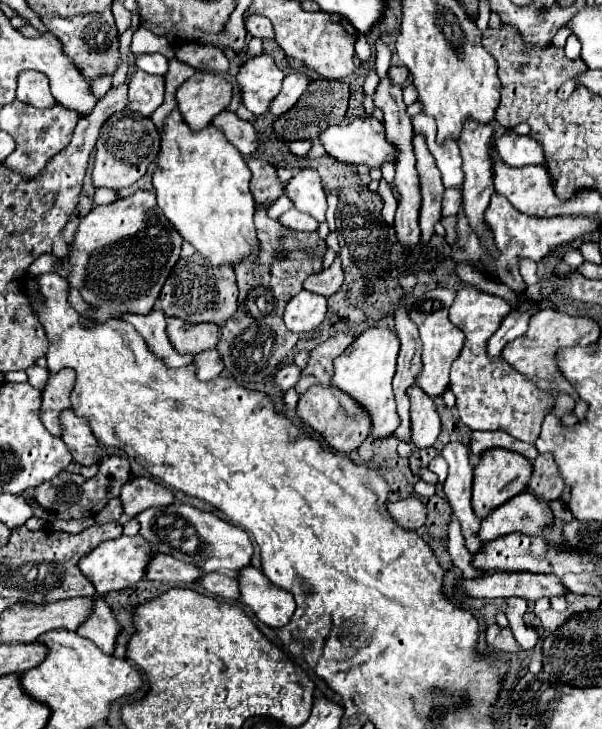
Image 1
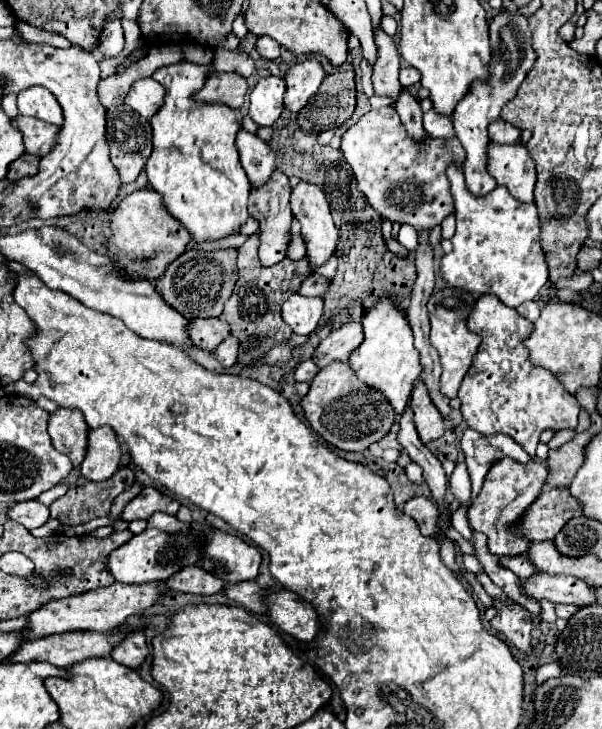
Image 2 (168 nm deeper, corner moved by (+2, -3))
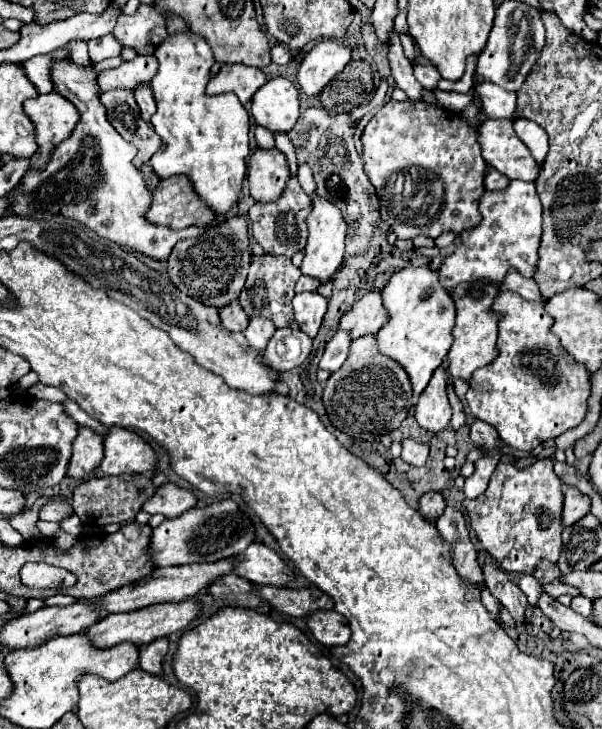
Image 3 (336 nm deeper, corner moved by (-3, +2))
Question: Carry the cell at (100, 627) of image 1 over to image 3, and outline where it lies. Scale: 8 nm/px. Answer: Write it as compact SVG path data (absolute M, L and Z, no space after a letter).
M157 639L157 641L151 641L149 645L143 645L139 649L139 667L147 673L159 675L165 653L167 653L167 639Z

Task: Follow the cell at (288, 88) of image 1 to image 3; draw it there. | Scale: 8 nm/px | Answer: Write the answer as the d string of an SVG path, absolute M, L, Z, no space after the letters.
M321 41L309 53L305 53L299 71L299 89L313 97L323 91L323 87L351 61L351 49L341 41Z

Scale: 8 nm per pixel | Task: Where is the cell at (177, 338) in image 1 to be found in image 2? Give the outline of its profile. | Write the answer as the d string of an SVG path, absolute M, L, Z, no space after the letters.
M198 318L190 324L190 338L202 350L214 350L230 336L230 326L220 318Z

